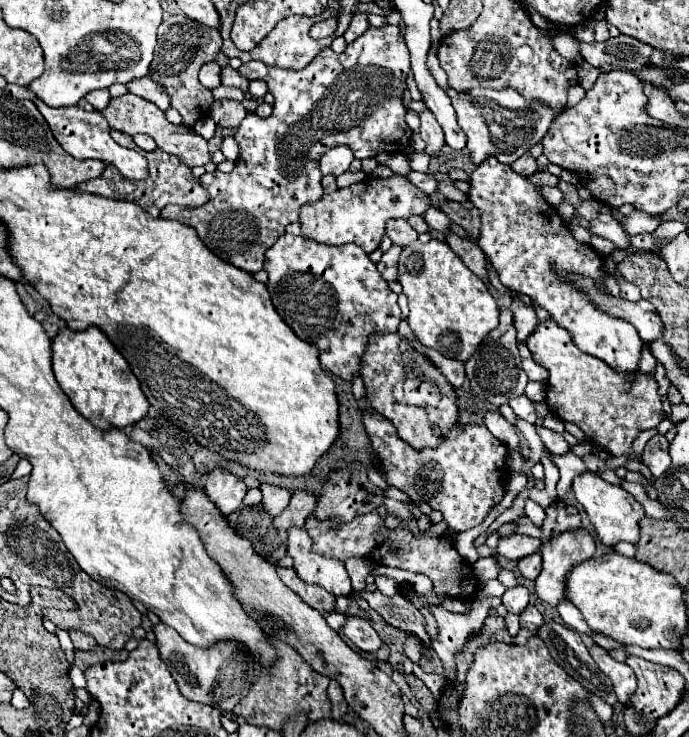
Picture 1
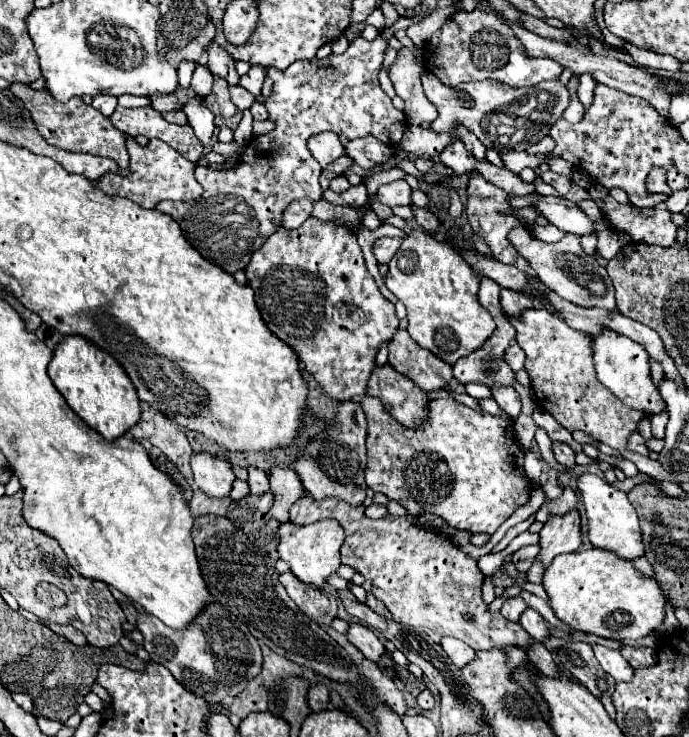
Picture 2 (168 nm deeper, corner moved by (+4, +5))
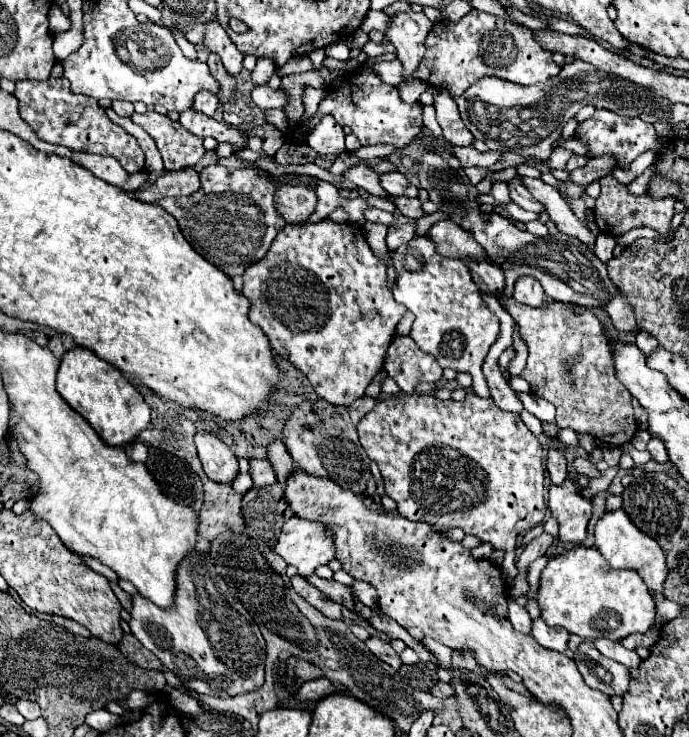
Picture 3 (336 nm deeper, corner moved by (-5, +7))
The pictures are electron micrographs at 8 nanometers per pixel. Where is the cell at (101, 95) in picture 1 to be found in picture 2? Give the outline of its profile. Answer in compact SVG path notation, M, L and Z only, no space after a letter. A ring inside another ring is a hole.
M105 95L105 97L93 97L91 105L95 109L99 109L105 117L109 117L109 113L113 113L115 107L117 107L117 97L109 97L109 95Z

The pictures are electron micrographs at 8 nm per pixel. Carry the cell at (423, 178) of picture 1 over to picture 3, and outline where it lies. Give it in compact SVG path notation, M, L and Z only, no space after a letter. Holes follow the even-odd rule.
M360 161L358 165L354 165L354 167L350 167L350 169L346 169L344 173L342 173L346 179L350 179L352 183L356 183L358 187L362 187L362 189L366 189L368 193L372 193L372 195L376 195L376 197L382 197L382 199L386 199L386 191L380 187L380 181L378 181L378 173L374 173L364 161Z

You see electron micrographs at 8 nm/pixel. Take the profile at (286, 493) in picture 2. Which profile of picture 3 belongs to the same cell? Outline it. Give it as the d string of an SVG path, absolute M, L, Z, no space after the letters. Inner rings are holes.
M272 441L266 445L268 449L268 459L276 471L276 477L278 477L278 483L284 485L286 483L286 477L290 475L290 471L294 469L294 463L292 463L292 457L288 455L286 447L282 441Z

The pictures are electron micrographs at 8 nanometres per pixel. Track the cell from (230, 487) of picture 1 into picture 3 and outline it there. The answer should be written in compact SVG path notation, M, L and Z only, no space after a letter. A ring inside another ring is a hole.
M198 431L194 435L198 457L206 475L216 483L230 483L238 475L238 459L230 451L226 443L222 443L216 435Z

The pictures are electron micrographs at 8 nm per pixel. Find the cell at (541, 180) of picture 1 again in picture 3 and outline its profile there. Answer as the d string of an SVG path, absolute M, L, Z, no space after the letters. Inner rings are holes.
M596 155L596 157L590 157L586 167L582 169L576 169L570 173L570 179L572 183L578 183L578 185L588 185L596 179L602 179L606 175L612 175L612 171L616 169L616 161L614 161L614 155Z

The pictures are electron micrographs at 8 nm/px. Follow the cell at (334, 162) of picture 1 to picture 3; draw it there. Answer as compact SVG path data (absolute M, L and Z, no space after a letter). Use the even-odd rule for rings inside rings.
M324 115L314 131L308 135L308 145L322 153L322 155L340 155L346 151L344 147L344 131L342 127L334 121L332 115Z

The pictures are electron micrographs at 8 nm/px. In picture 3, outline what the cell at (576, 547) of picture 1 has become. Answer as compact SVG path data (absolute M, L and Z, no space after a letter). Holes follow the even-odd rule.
M572 477L562 485L548 487L548 507L552 517L560 523L558 539L564 545L580 545L586 539L586 527L592 515L592 503L582 497L580 487Z

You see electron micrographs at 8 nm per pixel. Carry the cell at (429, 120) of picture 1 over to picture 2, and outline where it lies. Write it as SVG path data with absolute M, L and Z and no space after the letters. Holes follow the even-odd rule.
M401 49L395 65L391 67L391 81L395 85L397 95L405 101L405 115L409 125L433 123L437 119L437 107L425 97L421 85L423 67L415 63L413 51Z

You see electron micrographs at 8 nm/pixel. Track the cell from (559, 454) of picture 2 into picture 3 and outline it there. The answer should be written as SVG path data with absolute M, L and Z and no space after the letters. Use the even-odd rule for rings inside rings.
M582 457L574 459L574 469L576 469L580 475L588 477L588 479L596 479L596 477L600 477L600 471L596 469L596 465L594 465L592 461L588 461L588 459L582 459Z

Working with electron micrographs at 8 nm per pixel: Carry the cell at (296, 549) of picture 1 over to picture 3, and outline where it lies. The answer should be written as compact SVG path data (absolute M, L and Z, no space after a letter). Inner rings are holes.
M294 515L284 523L272 551L278 553L288 565L294 565L302 577L312 575L318 565L326 565L334 559L332 537L322 529L324 527L320 523Z

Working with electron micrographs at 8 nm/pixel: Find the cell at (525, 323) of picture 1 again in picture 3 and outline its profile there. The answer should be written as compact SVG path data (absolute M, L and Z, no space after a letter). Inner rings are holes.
M522 277L516 281L514 299L524 305L530 305L530 307L540 307L546 301L546 295L542 291L542 285L536 279Z

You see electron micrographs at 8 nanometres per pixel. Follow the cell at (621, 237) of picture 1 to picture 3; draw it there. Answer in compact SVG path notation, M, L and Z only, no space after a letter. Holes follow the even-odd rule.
M514 177L514 179L508 181L508 189L510 189L512 201L514 201L518 207L522 207L524 211L534 211L534 213L542 213L542 211L544 211L542 203L538 203L538 201L530 195L530 191L524 187L524 183L522 183L518 177Z

